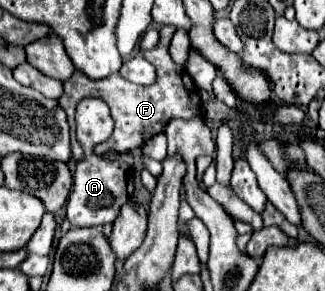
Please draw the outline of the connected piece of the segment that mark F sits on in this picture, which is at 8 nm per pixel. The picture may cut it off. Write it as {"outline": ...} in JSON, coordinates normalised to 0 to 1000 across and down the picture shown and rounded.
{"outline":[[[508,86],[495,93],[489,107],[489,148],[465,168],[465,175],[440,175],[440,189],[452,196],[458,216],[471,216],[483,230],[483,285],[465,292],[465,299],[440,299],[440,292],[415,292],[415,285],[397,285],[391,271],[378,271],[372,258],[342,258],[342,265],[323,265],[311,278],[274,278],[249,244],[231,244],[225,265],[212,265],[200,285],[194,285],[194,326],[182,340],[182,361],[200,375],[206,388],[206,409],[215,433],[215,481],[218,519],[231,550],[249,550],[258,540],[258,522],[249,498],[237,485],[234,471],[234,423],[231,385],[237,354],[262,333],[311,333],[335,375],[342,375],[342,402],[354,416],[354,436],[348,436],[348,464],[317,485],[311,498],[292,505],[292,519],[305,533],[323,533],[323,526],[385,526],[409,505],[434,505],[452,478],[465,478],[471,464],[495,457],[514,430],[520,409],[582,409],[594,402],[606,381],[612,381],[612,313],[594,285],[594,271],[582,265],[582,251],[532,216],[526,189],[520,189],[520,141],[532,127],[538,100],[532,86]]]}

